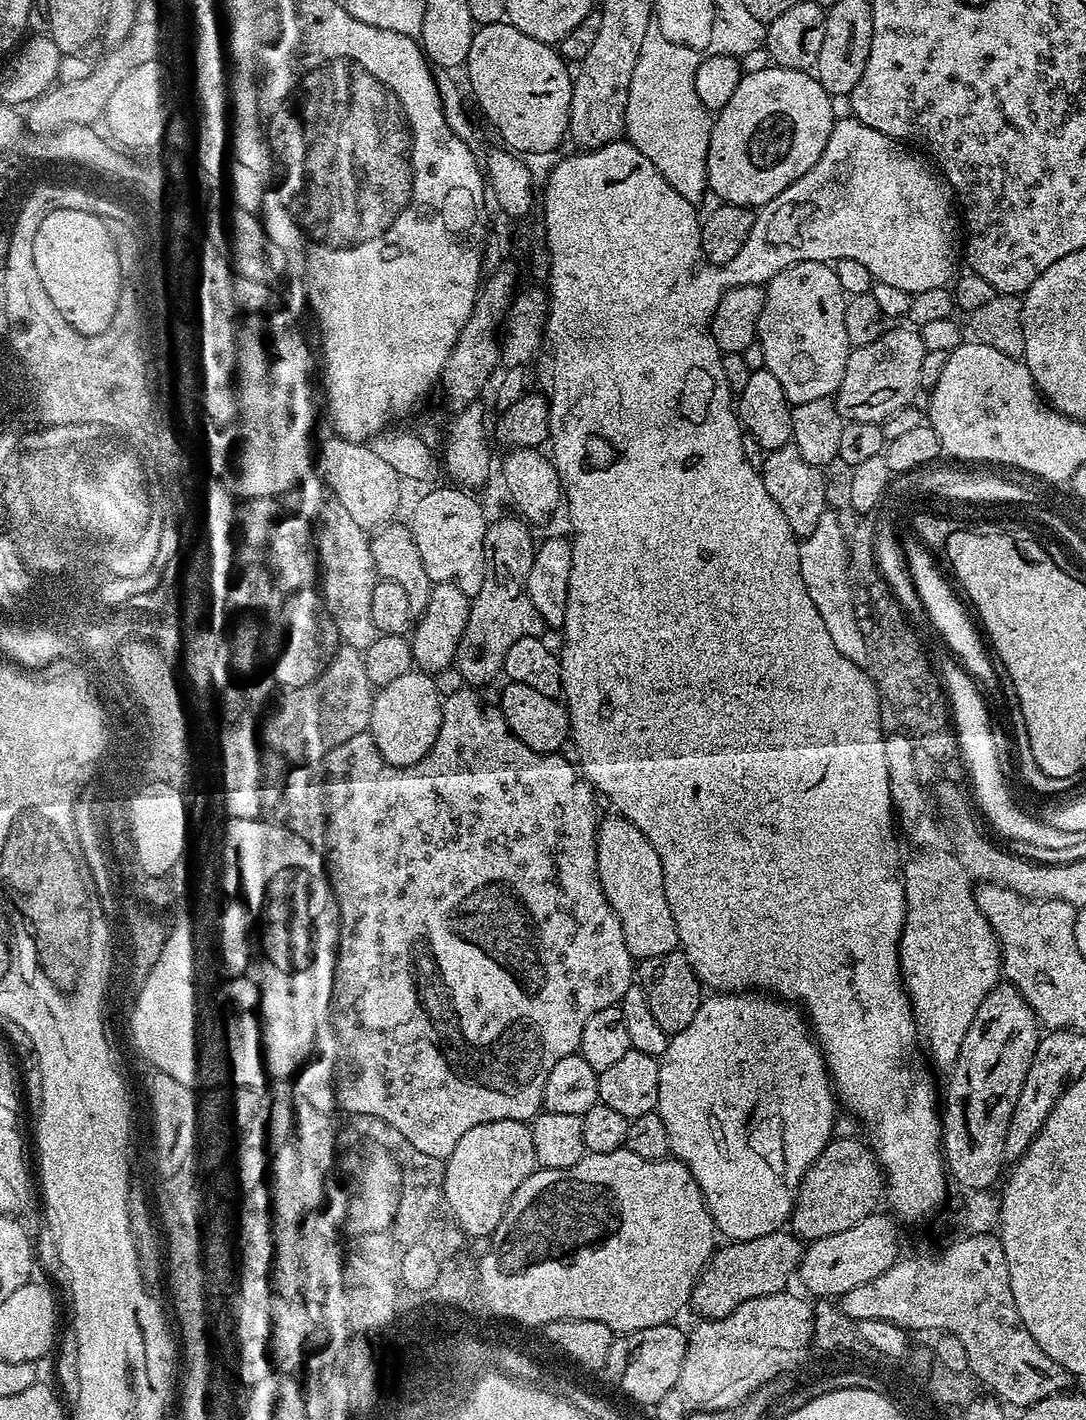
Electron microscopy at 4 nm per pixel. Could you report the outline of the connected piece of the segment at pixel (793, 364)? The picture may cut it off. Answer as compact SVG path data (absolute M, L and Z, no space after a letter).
M798 262L769 280L764 288L764 305L758 318L756 339L762 346L764 367L782 386L789 404L814 402L814 398L832 398L840 388L842 374L846 374L846 362L850 345L846 338L846 294L838 282L838 274L831 263Z

